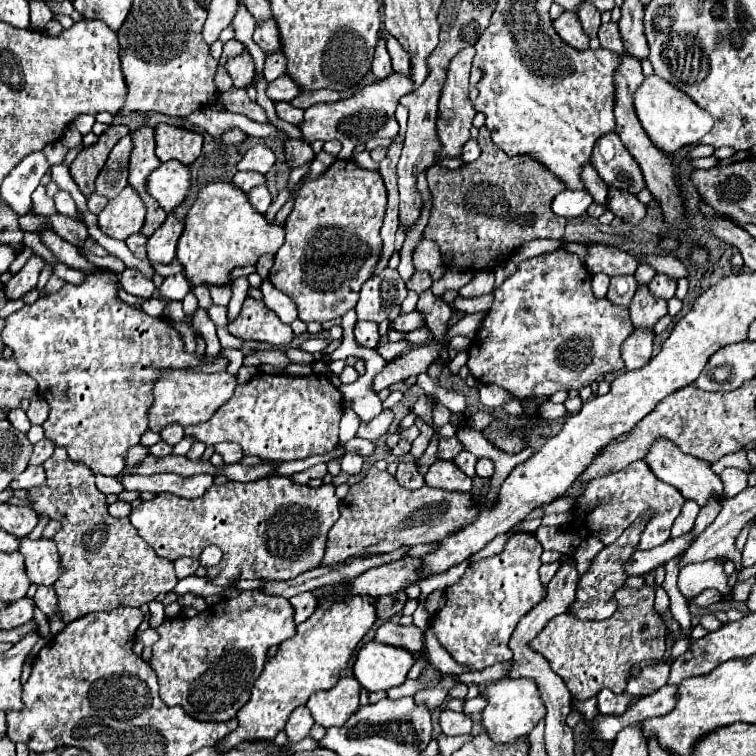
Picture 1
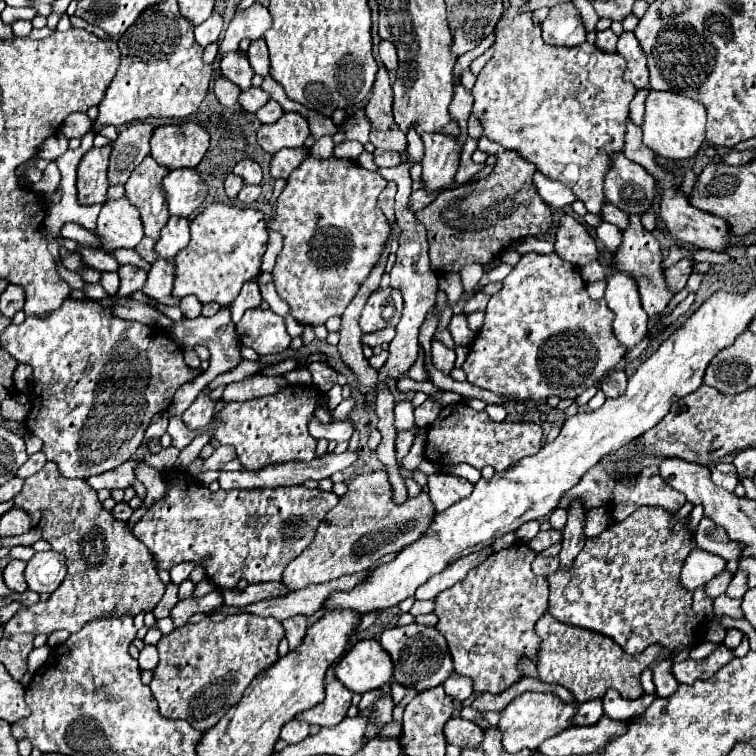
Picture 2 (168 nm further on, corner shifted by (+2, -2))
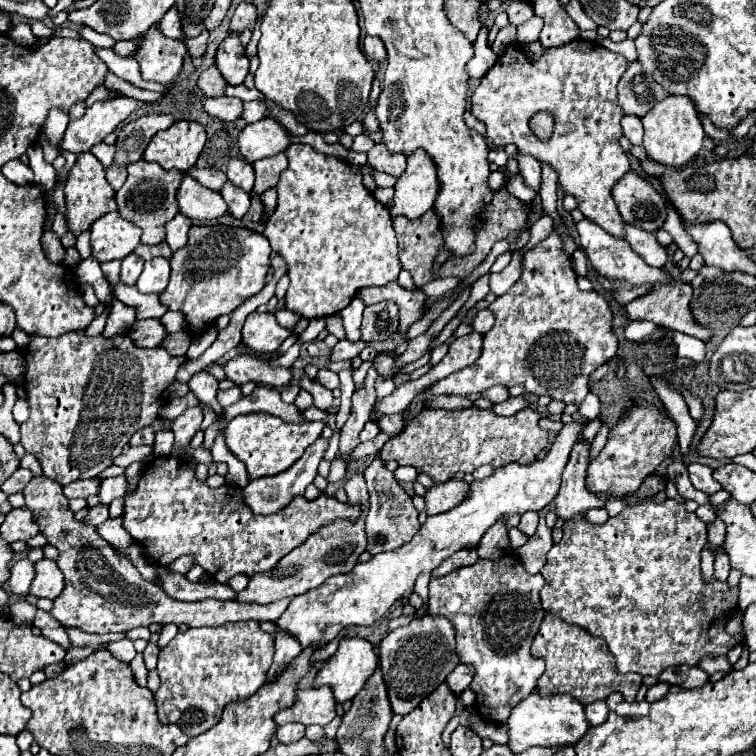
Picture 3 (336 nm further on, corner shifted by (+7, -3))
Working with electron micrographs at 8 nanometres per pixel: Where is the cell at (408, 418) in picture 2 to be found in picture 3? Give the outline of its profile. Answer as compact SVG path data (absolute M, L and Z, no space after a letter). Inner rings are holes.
M377 379L375 382L375 390L378 399L383 399L384 397L390 395L395 389L395 385L392 379Z

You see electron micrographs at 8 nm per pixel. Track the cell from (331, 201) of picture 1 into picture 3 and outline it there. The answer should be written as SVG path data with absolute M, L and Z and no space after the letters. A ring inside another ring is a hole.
M292 143L284 153L288 157L288 169L280 175L276 185L278 207L270 215L264 235L272 251L280 253L288 265L290 287L286 293L286 309L308 319L328 317L340 313L354 299L358 289L382 287L396 281L402 265L398 261L392 215L390 209L362 185L362 175L352 173L344 159L318 153L310 145Z

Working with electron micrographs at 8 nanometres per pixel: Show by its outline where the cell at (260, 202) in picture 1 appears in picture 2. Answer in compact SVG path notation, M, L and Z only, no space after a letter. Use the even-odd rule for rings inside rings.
M243 186L241 192L239 192L239 196L237 196L237 200L241 204L249 206L249 204L253 204L259 198L259 194L261 194L261 186Z

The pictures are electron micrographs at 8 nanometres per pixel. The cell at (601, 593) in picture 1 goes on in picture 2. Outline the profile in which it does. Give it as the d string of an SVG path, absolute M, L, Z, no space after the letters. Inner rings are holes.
M657 506L637 508L627 520L611 524L595 538L587 538L585 548L573 562L571 570L557 570L549 580L547 612L563 624L587 628L613 638L625 652L637 654L649 644L659 642L669 650L683 650L687 644L699 644L701 630L691 608L691 594L679 584L679 572L687 554L697 546L693 534L685 528L685 520L669 530L671 514Z

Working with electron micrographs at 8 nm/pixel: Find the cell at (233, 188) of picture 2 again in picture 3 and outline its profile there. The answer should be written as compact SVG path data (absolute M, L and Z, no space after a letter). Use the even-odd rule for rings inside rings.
M194 165L192 169L186 171L186 175L190 175L190 177L196 179L198 183L202 183L204 187L214 189L214 191L220 191L222 185L224 185L224 181L226 181L226 175L224 175L220 169L216 169L216 167L204 167L204 169L198 169L198 167Z

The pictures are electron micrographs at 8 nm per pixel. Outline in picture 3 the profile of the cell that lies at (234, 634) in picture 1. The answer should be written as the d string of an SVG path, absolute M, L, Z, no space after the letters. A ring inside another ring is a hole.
M238 621L220 627L196 627L188 629L186 633L178 633L158 655L158 675L162 683L156 693L156 707L160 721L166 725L180 725L188 737L206 733L220 721L222 709L228 703L252 697L266 683L272 653L274 637L264 633L256 621Z

